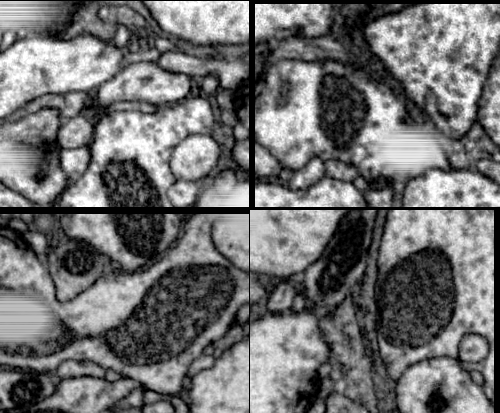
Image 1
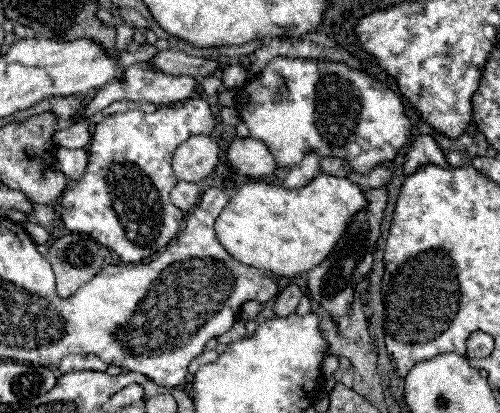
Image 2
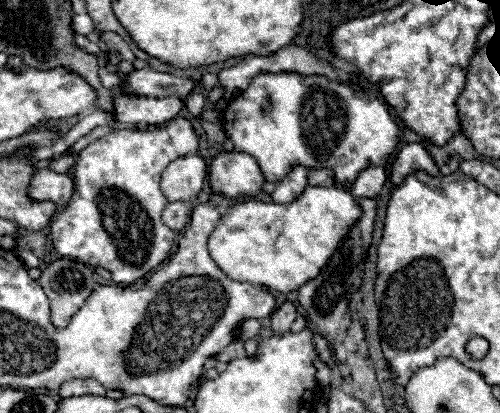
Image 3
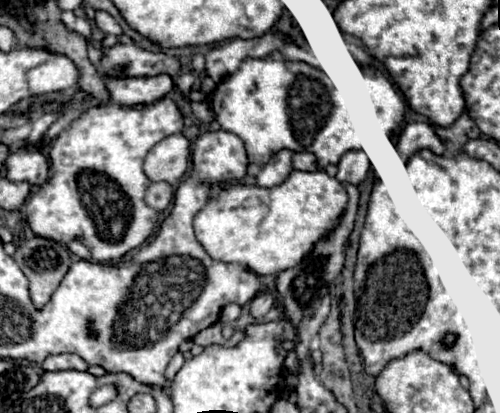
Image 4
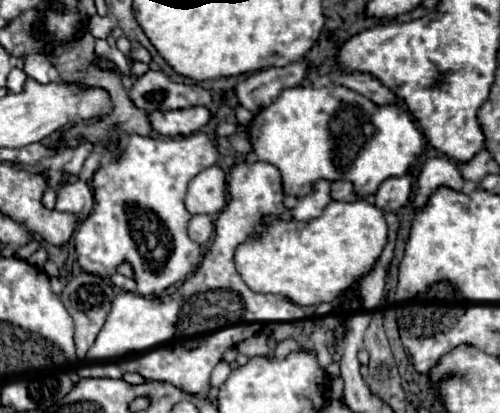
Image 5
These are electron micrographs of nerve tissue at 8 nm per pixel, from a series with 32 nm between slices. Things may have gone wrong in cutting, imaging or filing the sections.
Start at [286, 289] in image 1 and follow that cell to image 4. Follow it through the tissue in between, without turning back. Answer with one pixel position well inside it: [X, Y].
[260, 306]

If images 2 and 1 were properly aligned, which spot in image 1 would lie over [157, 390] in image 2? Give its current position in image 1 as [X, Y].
[156, 397]

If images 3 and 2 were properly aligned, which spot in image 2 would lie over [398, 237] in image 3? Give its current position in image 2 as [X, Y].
[407, 230]

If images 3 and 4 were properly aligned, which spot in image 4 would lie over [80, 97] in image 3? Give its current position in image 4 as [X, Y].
[66, 73]

